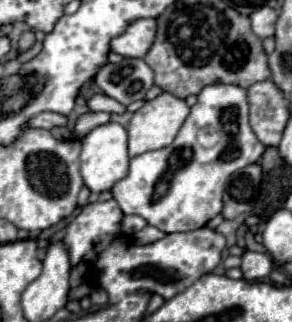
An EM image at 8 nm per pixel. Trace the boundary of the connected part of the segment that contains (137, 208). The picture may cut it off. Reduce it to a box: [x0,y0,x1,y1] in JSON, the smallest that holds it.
[113,85,265,233]

